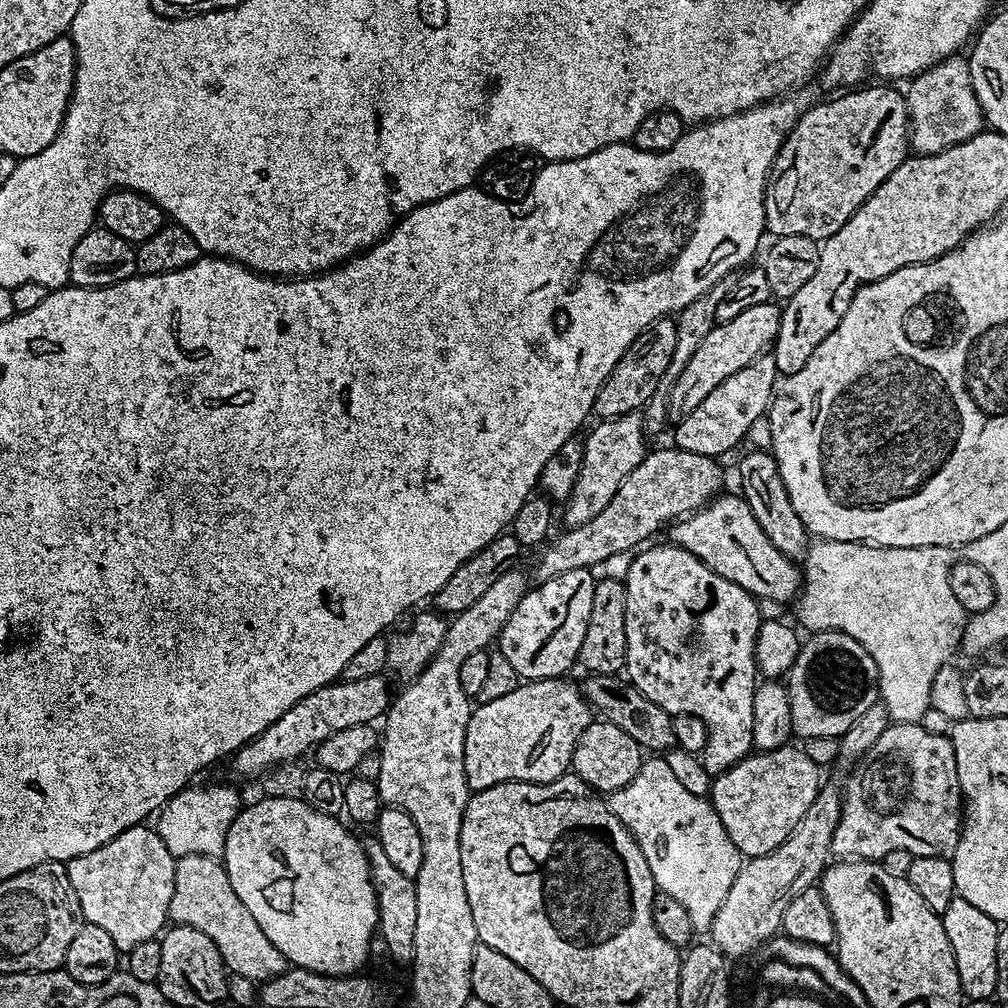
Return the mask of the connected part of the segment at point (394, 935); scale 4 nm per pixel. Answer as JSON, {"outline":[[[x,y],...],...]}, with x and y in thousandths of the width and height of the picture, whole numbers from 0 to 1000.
{"outline":[[[371,829],[362,832],[360,839],[373,881],[373,894],[376,897],[376,930],[380,931],[388,952],[401,960],[406,959],[413,949],[411,929],[414,927],[415,891],[412,872],[392,862],[387,851],[380,845],[379,837]]]}

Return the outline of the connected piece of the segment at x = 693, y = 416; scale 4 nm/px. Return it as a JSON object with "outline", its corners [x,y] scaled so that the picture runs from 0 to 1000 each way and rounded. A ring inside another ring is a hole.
{"outline":[[[755,351],[748,355],[732,371],[724,371],[720,379],[715,379],[700,391],[696,399],[692,399],[689,407],[685,407],[681,415],[670,422],[670,443],[685,446],[685,450],[696,450],[714,454],[717,448],[722,448],[735,436],[741,434],[744,423],[752,419],[754,413],[761,410],[766,394],[772,384],[770,360],[765,351]]]}

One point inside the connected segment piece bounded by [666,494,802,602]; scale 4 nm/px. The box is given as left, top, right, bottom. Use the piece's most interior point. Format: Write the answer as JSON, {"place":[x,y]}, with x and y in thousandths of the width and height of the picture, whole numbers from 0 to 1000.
{"place":[718,531]}

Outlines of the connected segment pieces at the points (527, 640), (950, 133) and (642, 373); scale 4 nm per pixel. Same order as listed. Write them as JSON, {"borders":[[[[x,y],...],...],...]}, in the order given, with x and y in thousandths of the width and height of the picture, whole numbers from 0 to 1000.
{"borders":[[[[574,563],[554,569],[554,573],[546,573],[541,579],[525,582],[520,588],[494,632],[494,645],[505,655],[506,661],[514,665],[517,676],[551,675],[563,669],[567,659],[569,663],[577,645],[577,633],[581,633],[581,617],[585,617],[585,600],[589,598],[590,584],[591,574],[584,564]]],[[[955,55],[939,56],[904,80],[899,87],[903,147],[906,152],[928,155],[942,145],[966,137],[977,126],[976,110],[966,93],[962,65]]],[[[660,315],[639,325],[629,335],[627,342],[619,348],[617,355],[609,363],[607,370],[601,375],[599,382],[587,400],[587,408],[595,417],[613,415],[617,411],[635,409],[643,396],[649,391],[657,371],[661,371],[661,363],[669,355],[671,342],[671,317]]]]}

